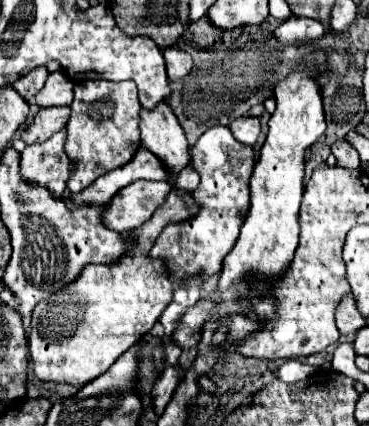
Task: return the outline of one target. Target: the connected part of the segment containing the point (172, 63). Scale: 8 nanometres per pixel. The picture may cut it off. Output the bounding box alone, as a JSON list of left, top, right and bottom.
[163,46,193,80]

